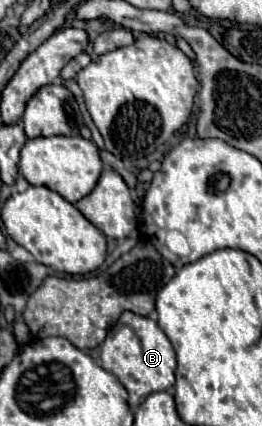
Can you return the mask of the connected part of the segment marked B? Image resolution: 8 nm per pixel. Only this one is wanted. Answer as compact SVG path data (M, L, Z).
M123 312L115 326L107 332L107 338L101 346L101 366L127 388L127 402L131 410L135 410L135 406L141 404L149 394L167 390L175 384L177 360L169 338L157 326L157 322L133 312Z

